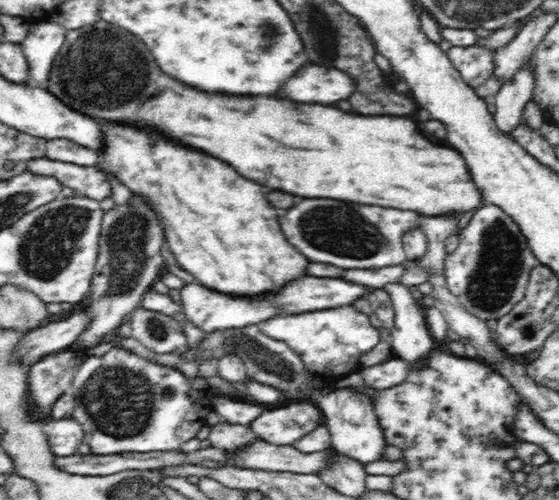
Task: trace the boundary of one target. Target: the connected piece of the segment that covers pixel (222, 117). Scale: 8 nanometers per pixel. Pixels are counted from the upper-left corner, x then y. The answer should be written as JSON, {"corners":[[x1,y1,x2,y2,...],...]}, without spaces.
{"corners":[[102,19,68,31,65,45,52,63,48,81,47,90,80,113,96,119,158,129,176,141,230,163,246,179,268,185,274,191,308,199,330,197,362,205,408,209,421,217,470,213,486,204,482,192,474,185,466,160,458,151,428,141,408,117,362,117,344,113,336,107,294,103,276,97,206,95,170,79,168,74,158,69,154,56,142,40]]}

